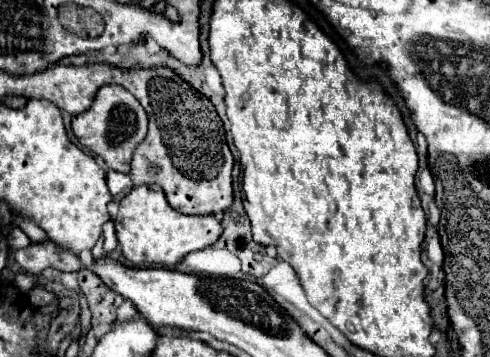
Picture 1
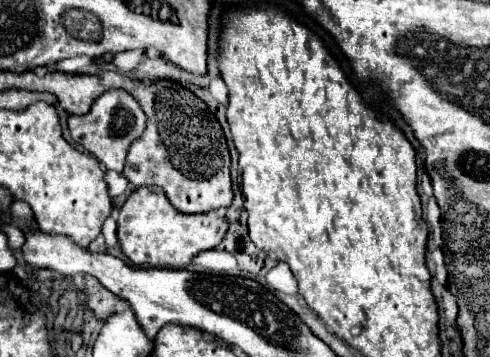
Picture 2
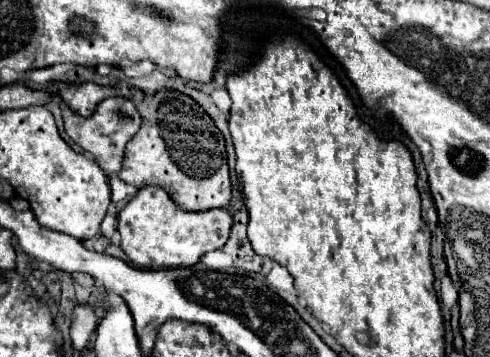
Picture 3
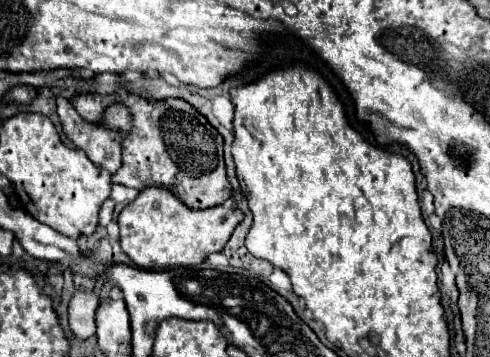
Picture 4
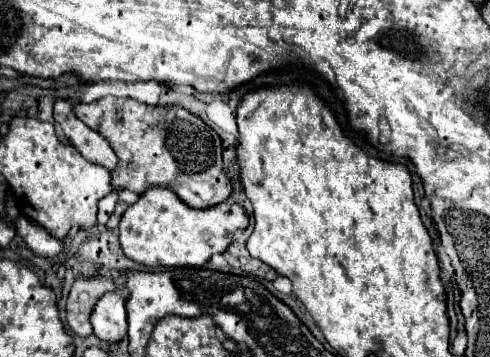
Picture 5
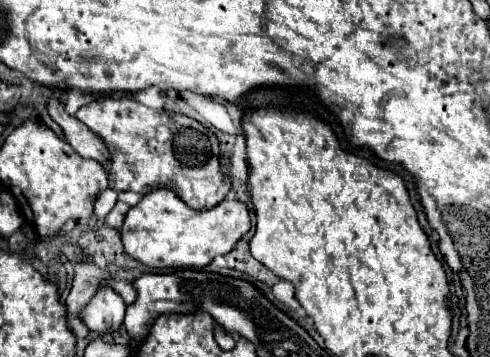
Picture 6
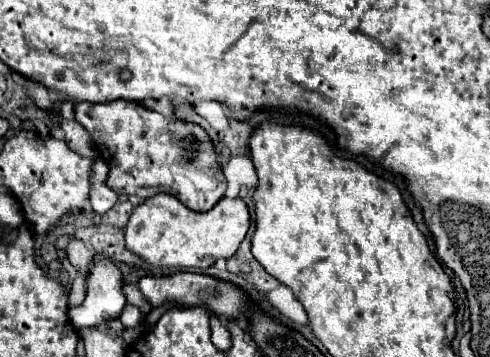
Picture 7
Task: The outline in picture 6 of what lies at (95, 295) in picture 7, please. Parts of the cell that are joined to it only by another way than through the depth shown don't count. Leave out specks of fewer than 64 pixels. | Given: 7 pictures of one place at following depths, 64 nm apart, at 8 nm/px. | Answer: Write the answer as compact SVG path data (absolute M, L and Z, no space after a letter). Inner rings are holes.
M102 286L98 288L96 296L92 296L92 300L86 304L84 312L80 312L80 318L90 328L90 332L104 336L106 332L114 332L122 326L124 312L126 304L122 296L114 288Z

